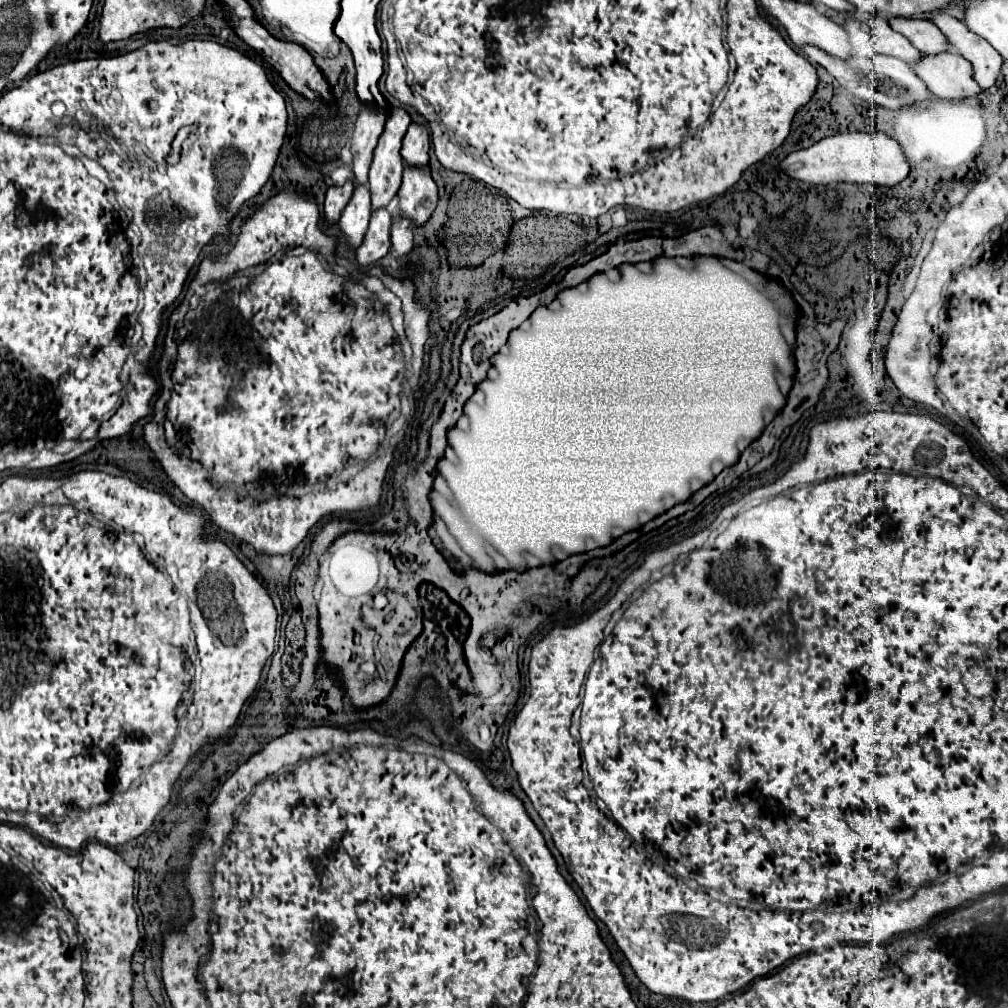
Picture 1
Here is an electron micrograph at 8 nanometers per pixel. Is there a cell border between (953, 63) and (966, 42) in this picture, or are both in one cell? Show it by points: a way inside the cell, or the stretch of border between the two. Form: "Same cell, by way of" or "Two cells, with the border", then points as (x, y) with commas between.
Two cells, with the border (950, 51), (960, 54), (961, 56), (963, 56), (963, 58), (966, 58), (971, 63), (975, 82), (979, 84), (979, 86), (982, 89)

